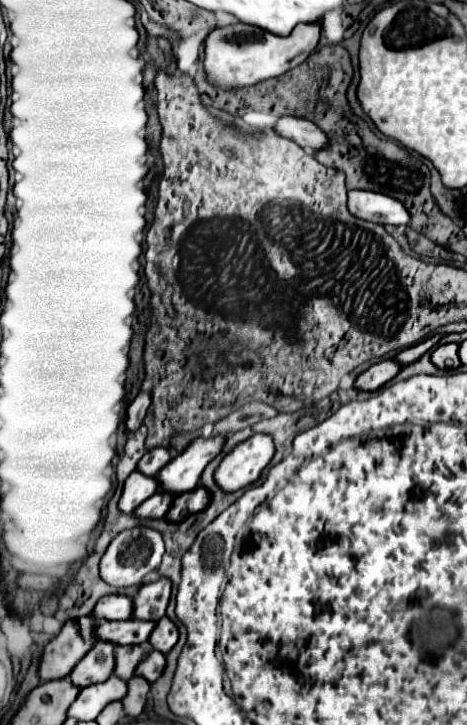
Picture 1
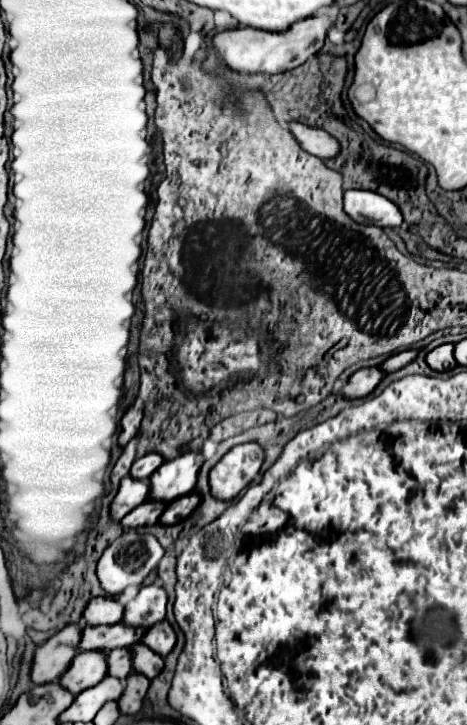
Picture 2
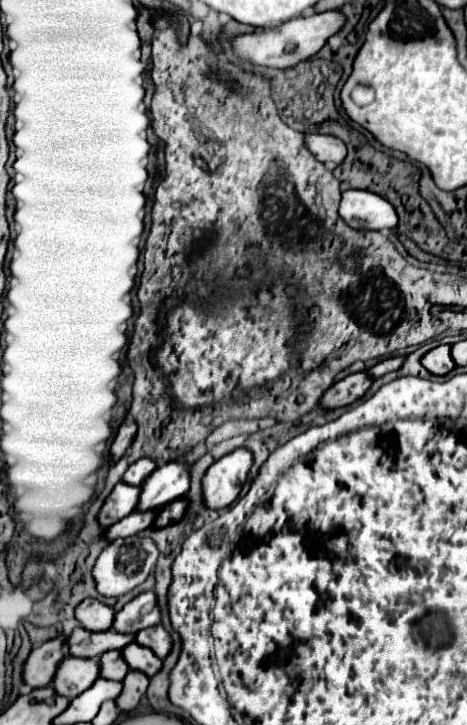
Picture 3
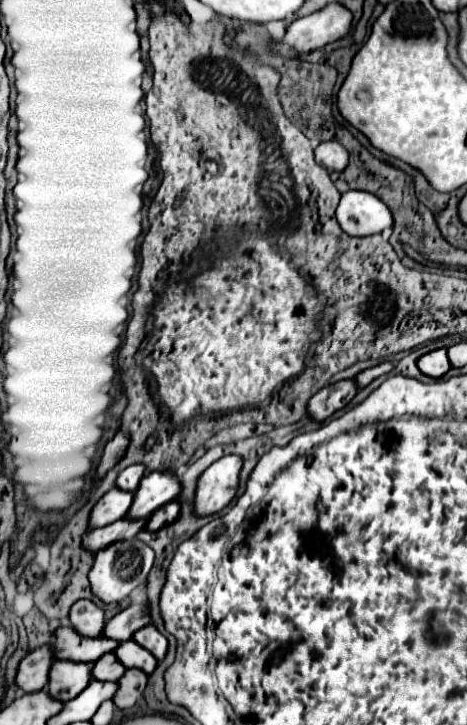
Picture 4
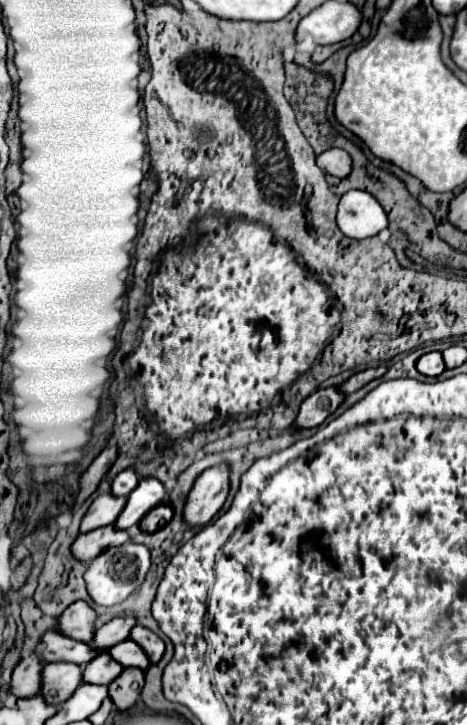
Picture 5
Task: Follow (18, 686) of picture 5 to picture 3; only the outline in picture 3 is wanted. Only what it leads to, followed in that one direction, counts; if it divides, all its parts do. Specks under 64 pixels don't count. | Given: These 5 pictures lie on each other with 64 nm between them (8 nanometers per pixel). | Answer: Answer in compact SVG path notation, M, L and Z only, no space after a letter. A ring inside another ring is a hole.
M64 634L34 648L24 664L24 682L30 684L32 688L52 684L56 670L66 656L68 656L68 644Z

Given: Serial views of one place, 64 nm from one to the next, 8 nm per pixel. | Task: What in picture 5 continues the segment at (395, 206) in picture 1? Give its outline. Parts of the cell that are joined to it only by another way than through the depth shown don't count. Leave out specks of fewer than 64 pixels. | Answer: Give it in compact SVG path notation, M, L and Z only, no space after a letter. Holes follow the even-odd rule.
M350 190L340 198L338 228L350 238L370 238L388 228L388 216L372 194Z

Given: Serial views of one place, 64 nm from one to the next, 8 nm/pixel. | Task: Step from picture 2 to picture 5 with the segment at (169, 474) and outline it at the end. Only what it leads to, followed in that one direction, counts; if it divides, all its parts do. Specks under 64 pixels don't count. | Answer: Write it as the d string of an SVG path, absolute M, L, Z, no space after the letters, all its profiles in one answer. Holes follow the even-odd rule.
M142 478L138 486L128 496L128 502L122 510L122 514L116 520L116 528L130 528L134 524L140 524L140 520L158 504L164 502L168 490L158 478Z

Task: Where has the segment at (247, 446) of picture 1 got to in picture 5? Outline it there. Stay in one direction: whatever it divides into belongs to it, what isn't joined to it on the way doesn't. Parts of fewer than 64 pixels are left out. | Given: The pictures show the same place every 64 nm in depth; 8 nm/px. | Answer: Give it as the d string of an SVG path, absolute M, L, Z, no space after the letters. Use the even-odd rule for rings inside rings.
M218 464L204 470L194 482L184 508L184 520L190 526L208 524L224 506L230 492L230 464Z

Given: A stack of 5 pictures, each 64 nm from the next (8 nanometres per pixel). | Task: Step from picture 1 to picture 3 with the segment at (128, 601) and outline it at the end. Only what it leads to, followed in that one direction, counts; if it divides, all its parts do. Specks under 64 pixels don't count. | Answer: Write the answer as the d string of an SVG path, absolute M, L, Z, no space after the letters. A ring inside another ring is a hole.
M86 598L76 608L76 618L82 622L84 628L88 628L92 632L100 632L100 630L112 628L114 616L116 616L114 606L104 604L100 600L94 600L94 598Z

